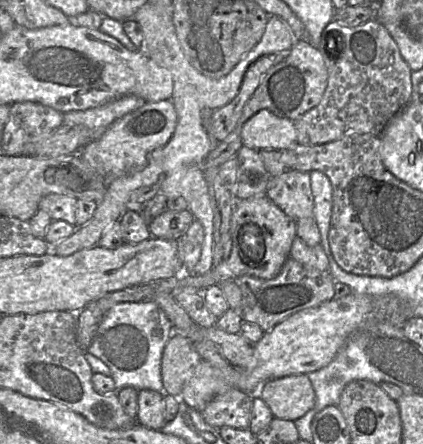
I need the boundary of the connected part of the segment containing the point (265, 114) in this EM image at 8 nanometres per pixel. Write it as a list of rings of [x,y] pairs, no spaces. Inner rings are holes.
[[[263,109],[241,129],[243,146],[255,150],[287,150],[298,144],[294,121]]]

